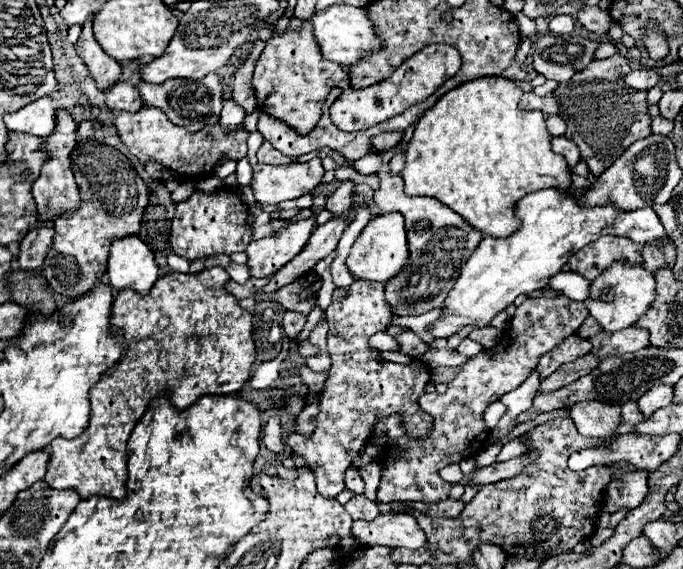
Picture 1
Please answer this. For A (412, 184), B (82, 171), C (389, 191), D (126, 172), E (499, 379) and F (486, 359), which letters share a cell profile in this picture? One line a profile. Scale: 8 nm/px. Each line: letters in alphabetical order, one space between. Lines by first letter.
A
B D
C
E F

